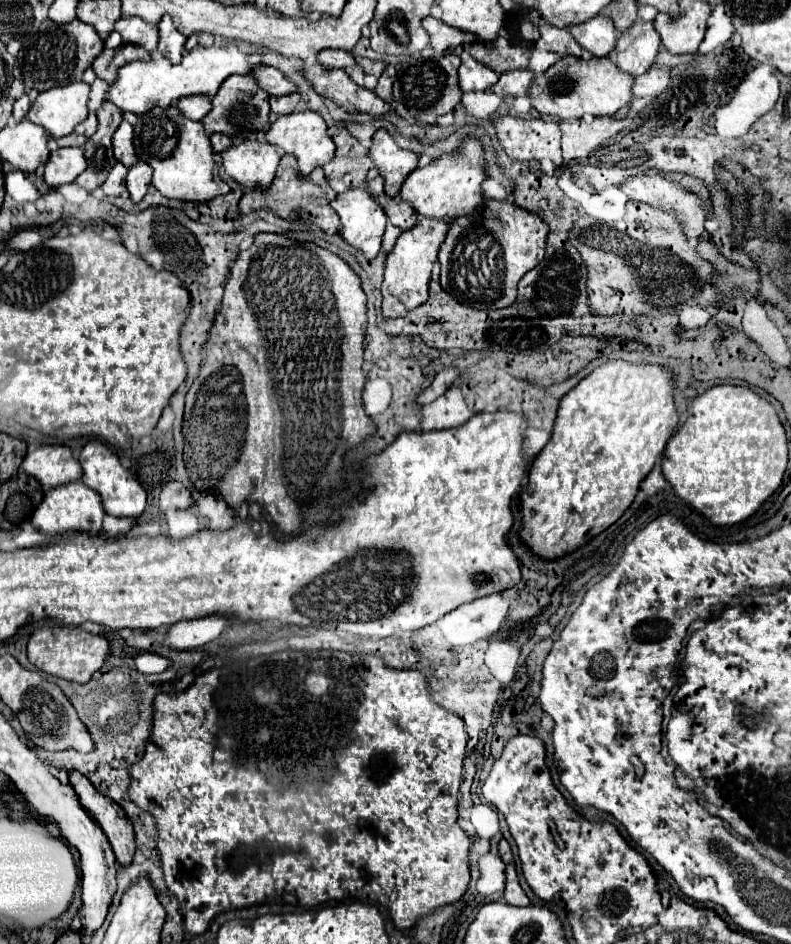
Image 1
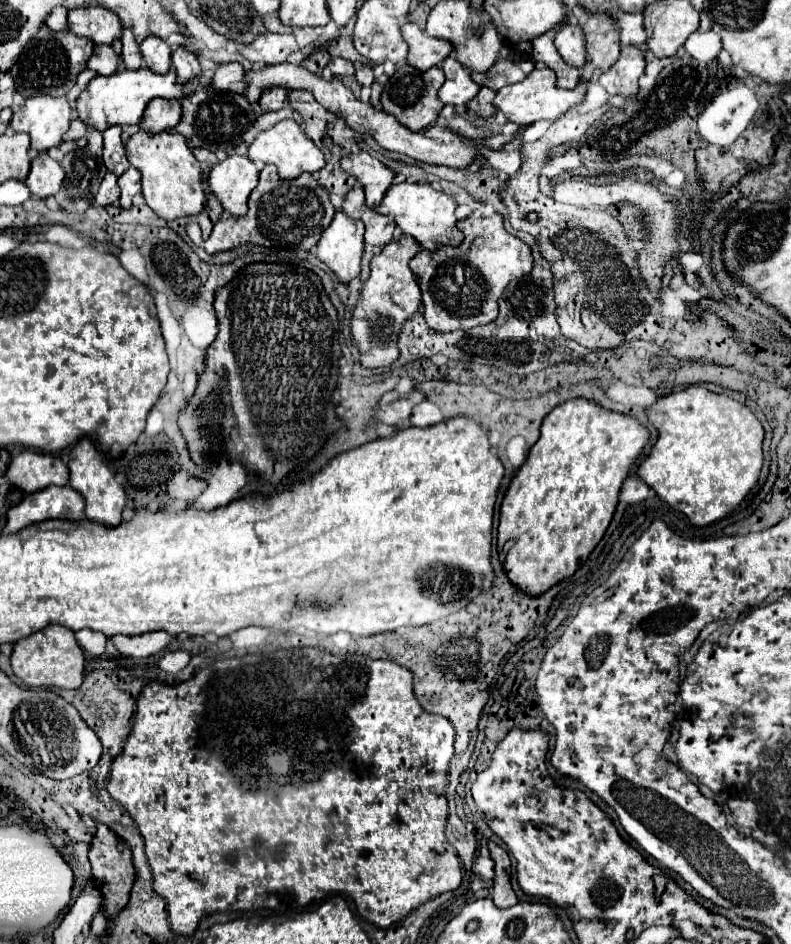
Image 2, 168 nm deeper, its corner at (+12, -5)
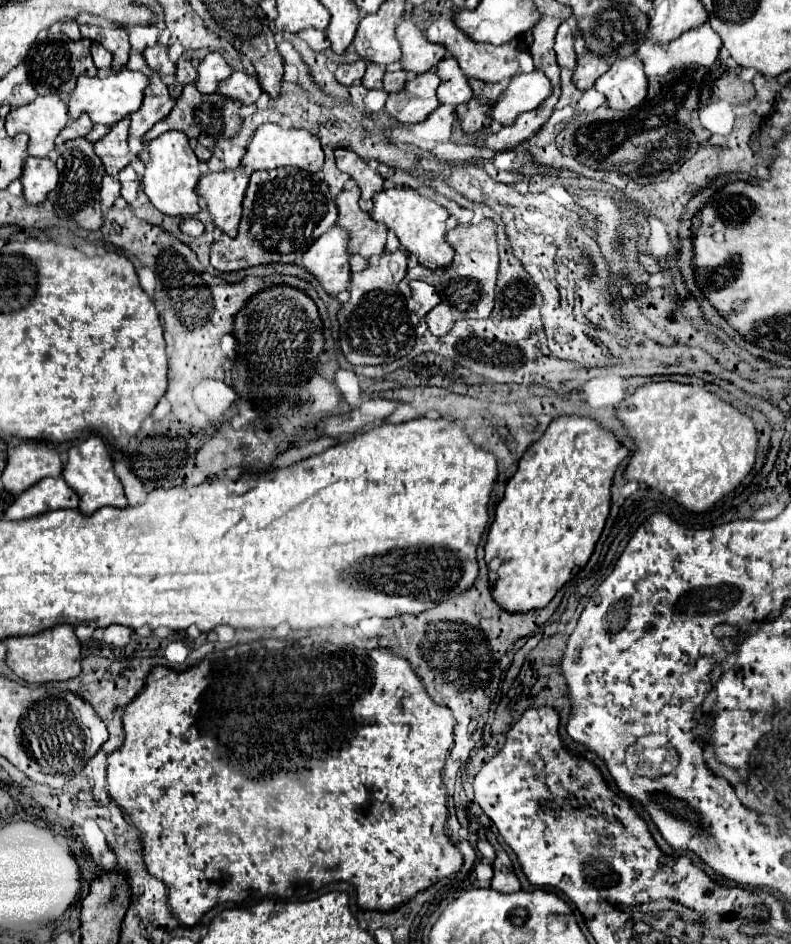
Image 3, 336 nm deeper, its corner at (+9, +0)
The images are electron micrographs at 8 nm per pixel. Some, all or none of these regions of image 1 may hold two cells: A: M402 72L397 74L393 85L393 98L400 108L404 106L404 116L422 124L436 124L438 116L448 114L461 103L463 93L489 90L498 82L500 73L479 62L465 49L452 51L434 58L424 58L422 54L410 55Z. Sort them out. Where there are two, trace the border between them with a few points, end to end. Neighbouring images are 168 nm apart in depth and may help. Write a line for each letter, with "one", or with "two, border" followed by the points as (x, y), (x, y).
A: two, border (458, 52), (457, 54), (460, 58), (457, 69), (458, 85), (463, 92)

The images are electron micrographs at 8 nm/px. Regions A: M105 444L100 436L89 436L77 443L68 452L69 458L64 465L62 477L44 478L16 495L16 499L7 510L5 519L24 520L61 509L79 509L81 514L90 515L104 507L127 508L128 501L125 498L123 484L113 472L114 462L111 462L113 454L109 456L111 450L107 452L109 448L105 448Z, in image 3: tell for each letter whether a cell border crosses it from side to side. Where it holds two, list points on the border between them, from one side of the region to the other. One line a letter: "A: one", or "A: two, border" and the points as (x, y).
A: two, border (62, 476), (64, 481), (77, 494), (79, 508)

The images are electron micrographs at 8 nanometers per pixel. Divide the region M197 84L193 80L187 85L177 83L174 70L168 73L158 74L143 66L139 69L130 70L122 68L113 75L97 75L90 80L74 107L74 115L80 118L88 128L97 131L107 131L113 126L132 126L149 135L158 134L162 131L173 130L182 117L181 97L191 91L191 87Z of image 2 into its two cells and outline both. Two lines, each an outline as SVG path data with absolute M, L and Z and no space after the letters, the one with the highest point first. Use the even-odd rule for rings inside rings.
M146 66L135 70L122 68L114 72L113 75L97 75L90 80L88 87L80 93L73 105L74 115L84 121L88 128L97 129L100 132L107 131L108 128L116 125L129 125L137 128L144 116L146 106L152 99L180 100L181 97L184 97L184 94L191 91L191 87L195 84L197 84L197 80L193 80L187 85L177 83L174 70L158 74Z
M152 99L146 106L137 129L148 132L149 135L173 130L182 117L182 111L179 99Z

